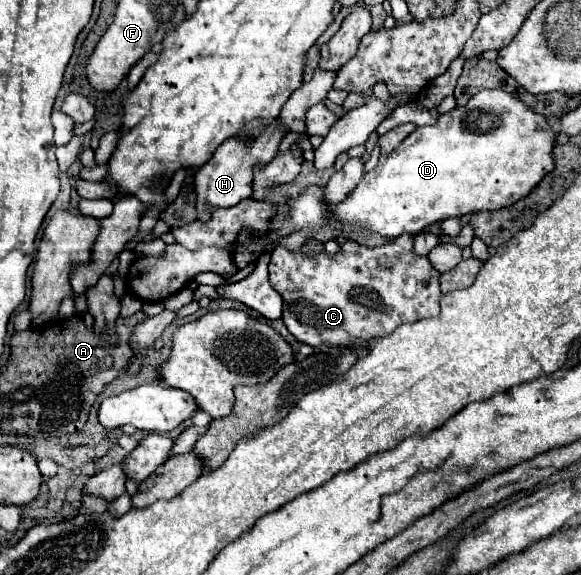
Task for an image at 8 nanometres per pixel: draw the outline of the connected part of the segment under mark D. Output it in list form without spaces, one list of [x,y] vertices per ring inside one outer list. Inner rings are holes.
[[[482,90],[474,94],[466,106],[458,106],[446,114],[440,114],[436,124],[416,128],[396,150],[382,154],[378,166],[362,176],[358,186],[338,204],[326,200],[326,186],[306,186],[296,198],[288,198],[288,224],[296,232],[312,236],[322,228],[336,232],[334,240],[352,240],[346,236],[346,228],[352,234],[378,234],[382,238],[398,238],[402,234],[418,234],[424,226],[442,222],[452,216],[464,216],[480,210],[500,210],[520,198],[552,170],[552,148],[556,134],[548,126],[542,114],[532,112],[520,100],[512,98],[504,90]]]

